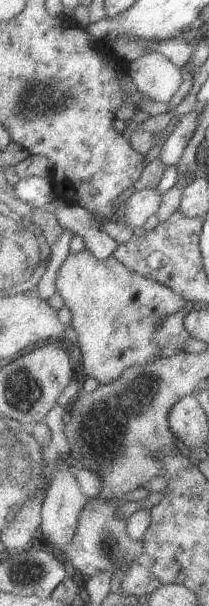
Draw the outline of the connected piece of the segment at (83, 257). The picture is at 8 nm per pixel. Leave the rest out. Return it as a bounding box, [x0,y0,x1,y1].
[57,248,188,384]

